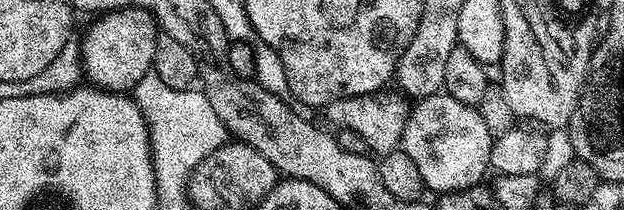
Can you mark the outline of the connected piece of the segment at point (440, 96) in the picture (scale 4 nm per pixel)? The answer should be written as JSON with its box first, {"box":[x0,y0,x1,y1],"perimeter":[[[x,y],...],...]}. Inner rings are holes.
{"box":[401,91,493,194],"perimeter":[[[446,91],[418,98],[410,106],[401,147],[421,170],[421,179],[432,194],[461,191],[484,180],[491,164],[493,138],[478,108],[457,103]]]}

